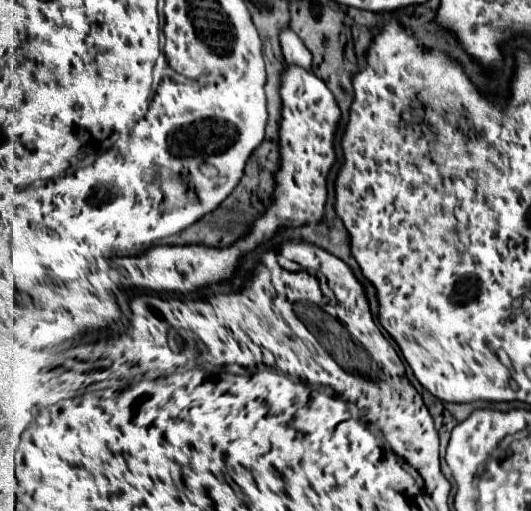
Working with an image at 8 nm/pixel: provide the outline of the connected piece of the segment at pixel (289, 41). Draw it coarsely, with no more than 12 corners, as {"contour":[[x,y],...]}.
{"contour":[[288,28],[280,34],[284,60],[312,70],[312,52]]}

